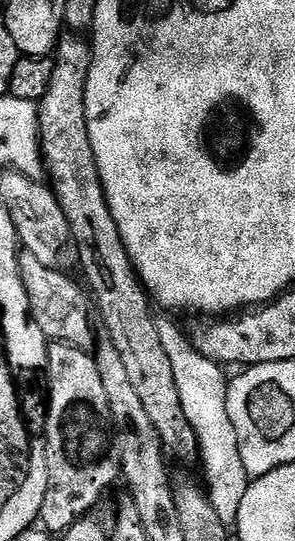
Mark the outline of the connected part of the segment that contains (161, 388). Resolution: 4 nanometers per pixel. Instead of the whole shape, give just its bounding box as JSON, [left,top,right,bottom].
[38,33,198,463]

